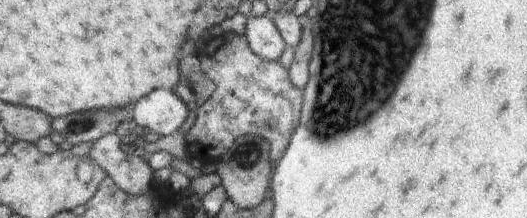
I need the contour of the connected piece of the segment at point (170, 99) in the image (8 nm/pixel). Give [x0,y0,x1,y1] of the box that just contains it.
[133,89,187,136]

